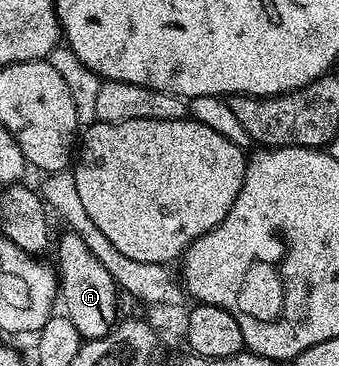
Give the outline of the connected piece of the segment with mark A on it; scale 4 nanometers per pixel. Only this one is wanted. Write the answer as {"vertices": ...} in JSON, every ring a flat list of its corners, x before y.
{"vertices":[[69,229,64,233,56,247,57,264,55,263,58,268,58,295,62,300,63,314,68,315,70,321,74,321,81,340,101,339,109,335,118,322,116,282,114,277,110,277,110,273,106,273,106,265,102,265,102,261,98,261,98,257,90,253,90,245,86,245,80,235]]}

